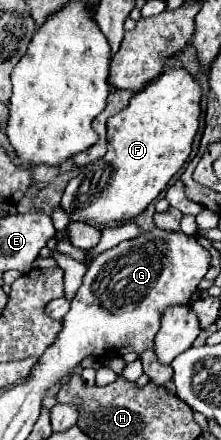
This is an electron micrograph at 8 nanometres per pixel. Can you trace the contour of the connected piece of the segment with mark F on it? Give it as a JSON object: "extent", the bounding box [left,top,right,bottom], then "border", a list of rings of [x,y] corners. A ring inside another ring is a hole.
{"extent":[61,66,203,226],"border":[[[167,66],[167,70],[163,70],[163,74],[155,78],[155,82],[149,82],[143,90],[135,92],[127,108],[107,120],[107,140],[109,140],[107,154],[101,160],[83,168],[83,174],[67,184],[65,194],[61,198],[61,208],[71,216],[71,220],[109,226],[127,222],[137,214],[141,214],[161,194],[161,190],[169,184],[169,180],[181,170],[181,166],[189,158],[195,134],[199,130],[201,96],[203,88],[199,86],[197,78],[183,66],[177,68]]]}

